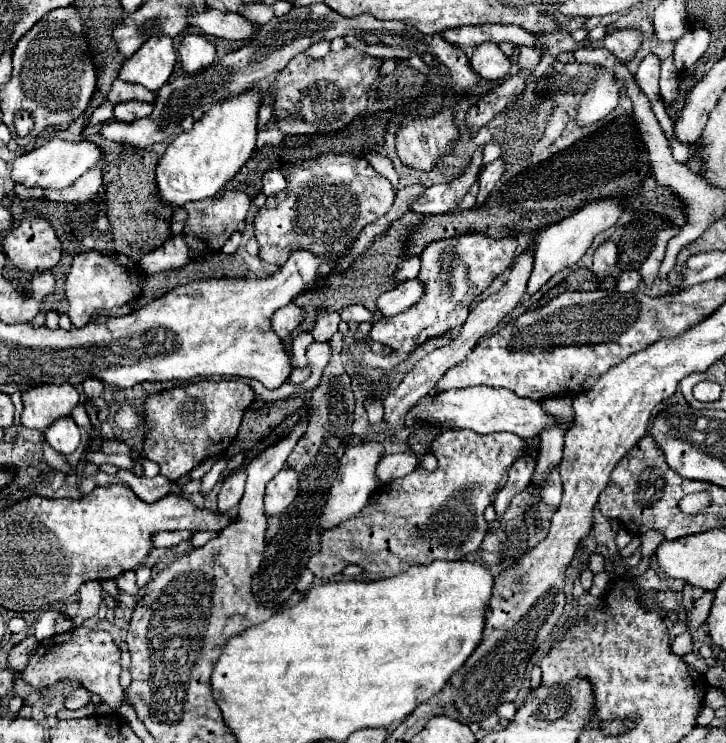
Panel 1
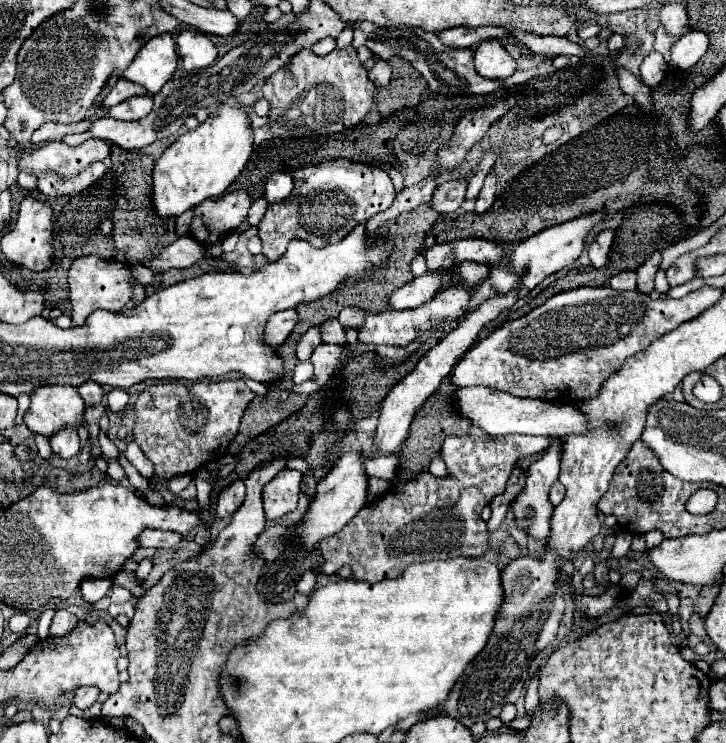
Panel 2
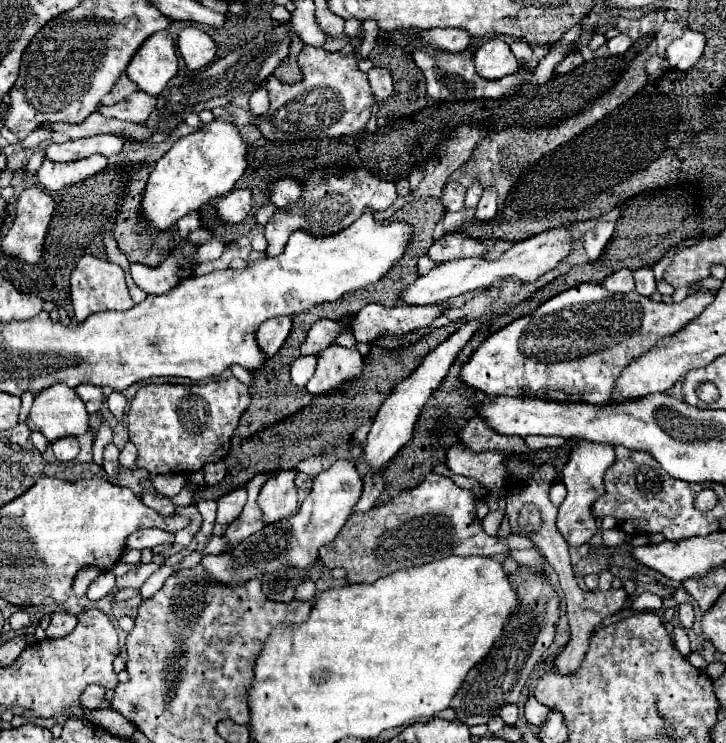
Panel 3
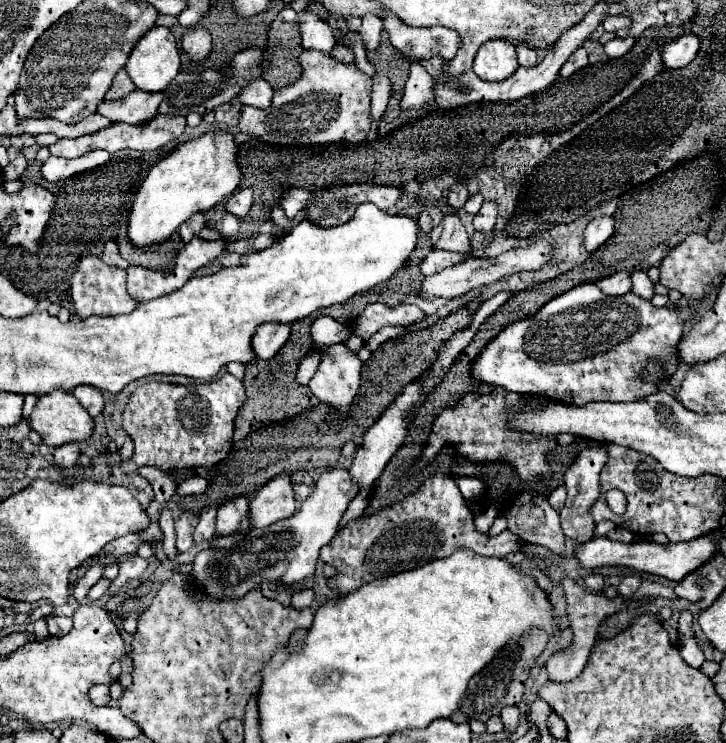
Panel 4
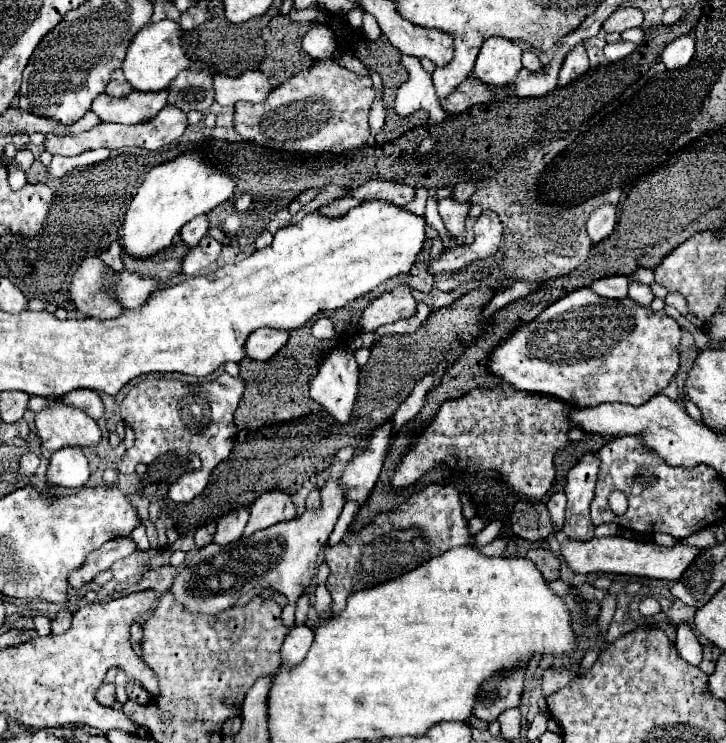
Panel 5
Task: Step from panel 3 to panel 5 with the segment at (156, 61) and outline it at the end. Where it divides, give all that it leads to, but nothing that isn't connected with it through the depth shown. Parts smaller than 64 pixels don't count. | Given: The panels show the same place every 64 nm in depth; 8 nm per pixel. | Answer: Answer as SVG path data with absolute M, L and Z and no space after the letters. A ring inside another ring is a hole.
M170 18L156 22L156 24L146 24L130 42L128 50L126 50L126 58L122 62L122 72L126 76L126 80L132 84L134 90L138 92L160 92L166 90L170 86L170 82L178 76L180 70L189 68L194 72L207 71L213 77L218 74L214 66L207 66L200 61L191 61L186 58L184 50L182 50L182 28L180 22L174 22Z

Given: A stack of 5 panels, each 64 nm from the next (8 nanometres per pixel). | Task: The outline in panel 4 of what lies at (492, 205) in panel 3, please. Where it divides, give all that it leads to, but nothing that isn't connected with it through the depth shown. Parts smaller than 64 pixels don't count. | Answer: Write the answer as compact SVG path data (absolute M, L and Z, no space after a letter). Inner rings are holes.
M494 202L482 204L480 212L474 216L474 226L476 226L476 232L482 232L486 236L494 232L494 226L496 226L496 204Z

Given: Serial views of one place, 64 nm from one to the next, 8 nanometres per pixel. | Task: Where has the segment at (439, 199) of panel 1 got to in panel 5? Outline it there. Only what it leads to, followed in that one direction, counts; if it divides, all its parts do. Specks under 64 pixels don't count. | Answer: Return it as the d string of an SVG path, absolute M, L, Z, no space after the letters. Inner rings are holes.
M462 180L462 182L458 182L456 186L454 186L454 198L456 200L460 200L460 202L466 202L466 200L470 200L470 196L476 192L476 182L474 180Z

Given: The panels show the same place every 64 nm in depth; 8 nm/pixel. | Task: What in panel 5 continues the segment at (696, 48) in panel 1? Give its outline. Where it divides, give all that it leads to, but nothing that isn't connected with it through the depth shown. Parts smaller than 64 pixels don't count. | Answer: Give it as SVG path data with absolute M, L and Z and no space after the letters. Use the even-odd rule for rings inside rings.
M680 36L672 44L668 44L662 52L662 62L668 70L678 70L686 66L694 56L694 38L692 36Z

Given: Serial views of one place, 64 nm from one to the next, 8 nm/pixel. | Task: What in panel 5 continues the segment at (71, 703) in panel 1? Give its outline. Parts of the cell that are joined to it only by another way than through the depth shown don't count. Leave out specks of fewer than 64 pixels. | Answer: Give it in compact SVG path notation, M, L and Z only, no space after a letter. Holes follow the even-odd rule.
M102 684L96 692L96 700L104 706L112 706L116 702L116 690L114 690L114 684Z

